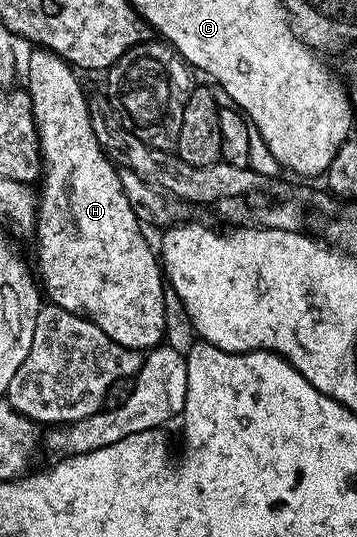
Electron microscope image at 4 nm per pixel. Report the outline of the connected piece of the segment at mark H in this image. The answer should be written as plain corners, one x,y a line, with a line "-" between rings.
37,47
28,56
26,91
36,115
42,157
42,183
40,192
38,188
34,221
36,256
40,259
38,276
51,303
83,313
122,346
151,350
165,339
163,294
166,280
162,275
162,264
157,253
156,256
152,253
144,237
145,229
127,201
117,165
100,146
100,137
92,123
89,97
84,97
84,88
76,83
75,75
71,64
47,48

